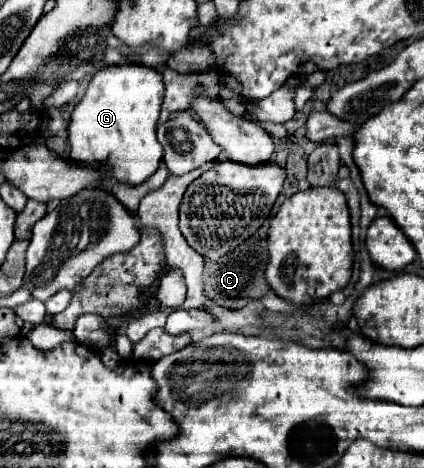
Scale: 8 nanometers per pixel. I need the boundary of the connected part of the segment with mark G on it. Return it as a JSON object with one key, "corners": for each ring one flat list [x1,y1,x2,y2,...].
{"corners":[[139,64,101,68,89,82,85,96,79,100,79,104,71,112,71,120,69,120,69,128,67,128,67,132,69,132,67,160,73,164,99,168,101,172,107,174,107,176,103,176,105,182,111,178,121,184,139,186,149,176,153,176,163,158,163,146,155,138,159,110,161,110,161,102,163,102,163,94,165,94,165,86,163,86,161,78,163,78,161,72,147,68,147,66,139,66]]}

